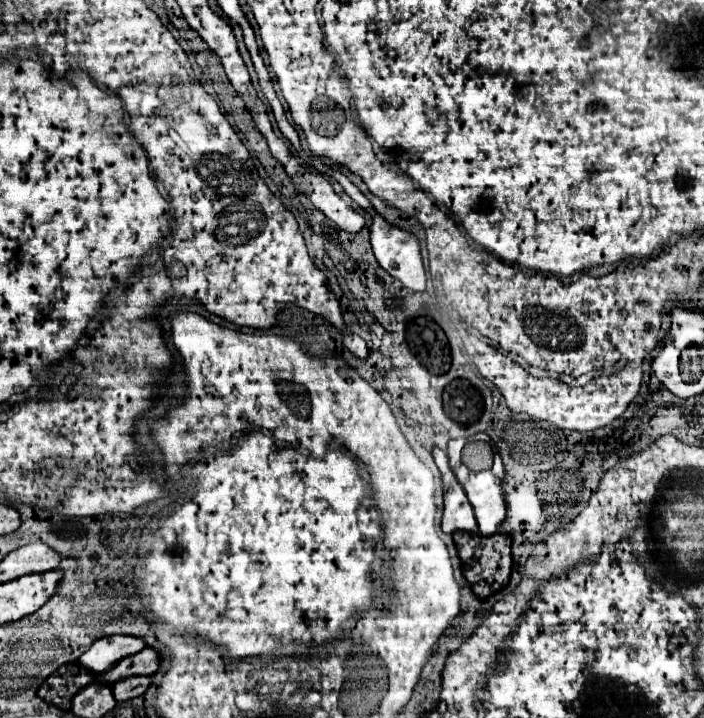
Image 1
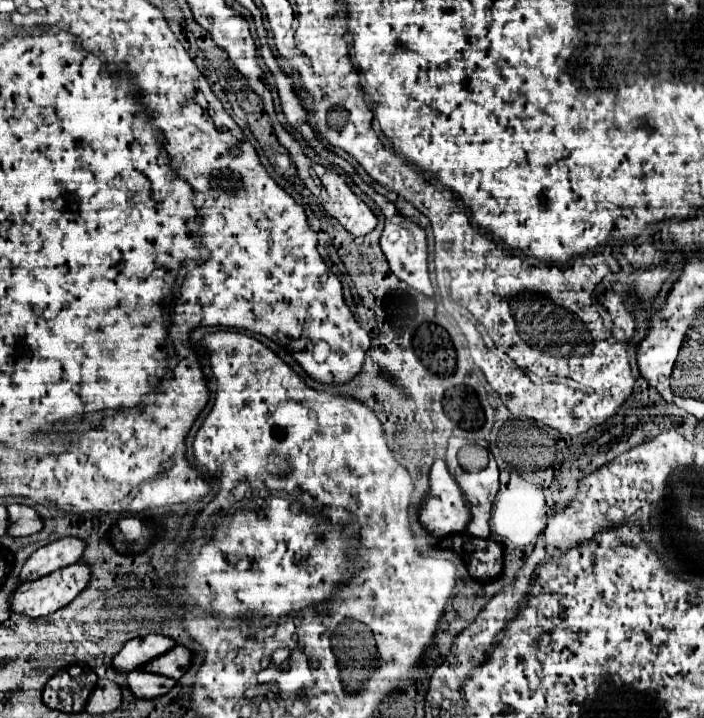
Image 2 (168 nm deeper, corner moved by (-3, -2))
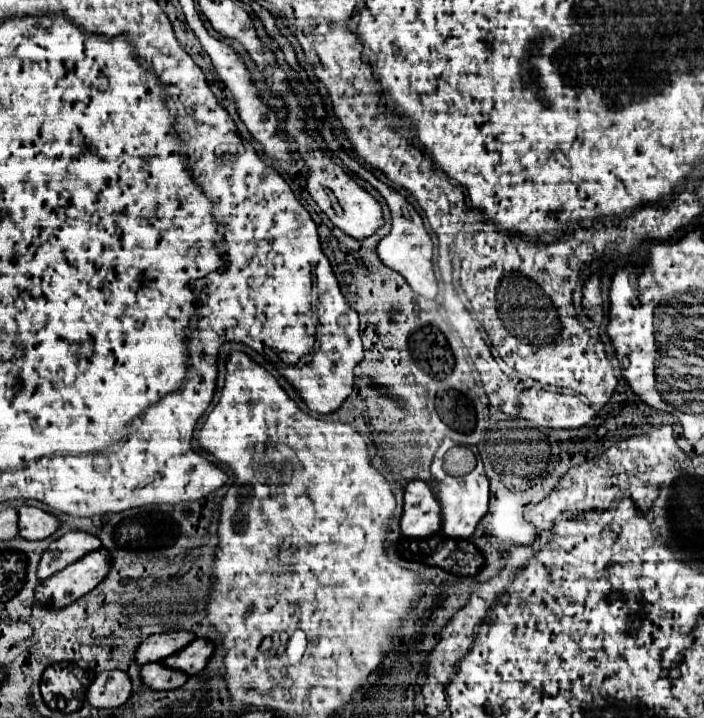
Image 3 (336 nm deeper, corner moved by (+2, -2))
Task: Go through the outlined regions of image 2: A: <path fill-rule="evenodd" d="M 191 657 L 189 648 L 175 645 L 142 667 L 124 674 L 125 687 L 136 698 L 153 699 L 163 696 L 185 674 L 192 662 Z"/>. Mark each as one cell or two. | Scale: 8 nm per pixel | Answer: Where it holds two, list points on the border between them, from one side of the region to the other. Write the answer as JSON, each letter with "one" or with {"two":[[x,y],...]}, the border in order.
{"A":{"two":[[139,668],[158,674],[177,680]]}}

